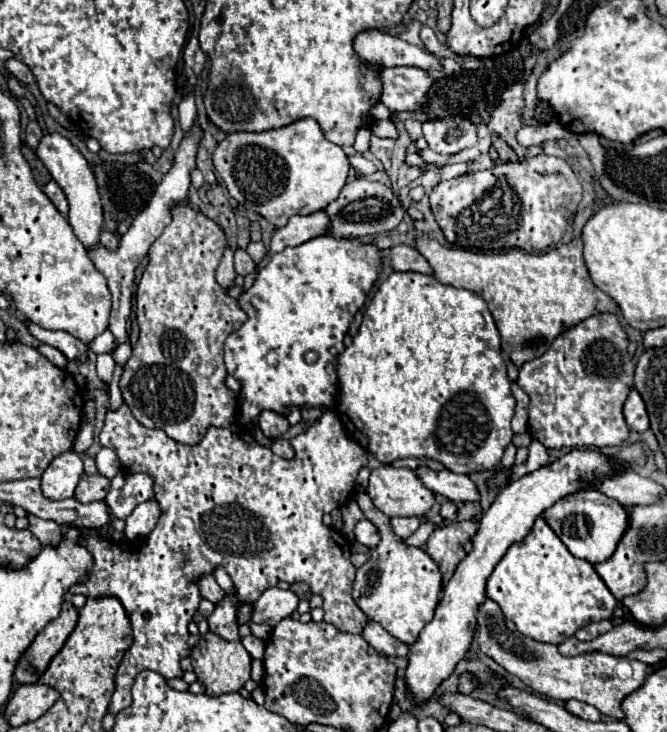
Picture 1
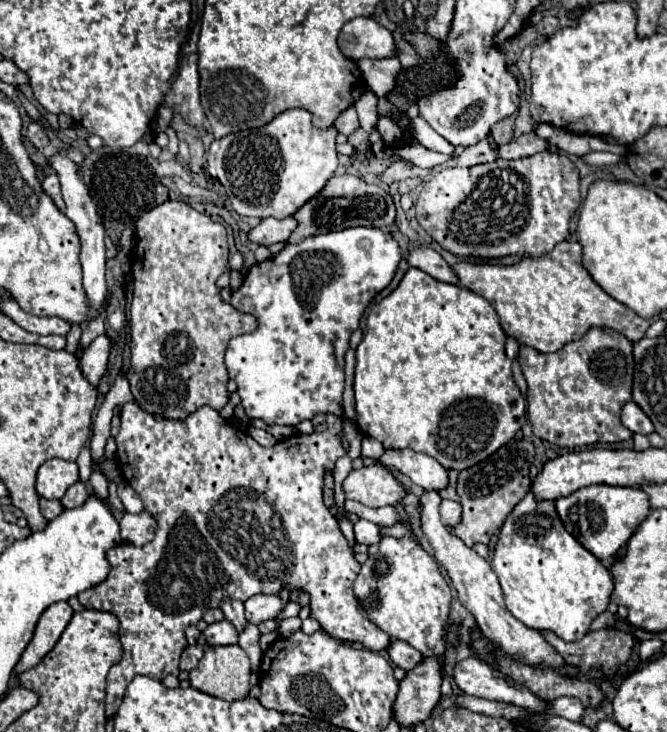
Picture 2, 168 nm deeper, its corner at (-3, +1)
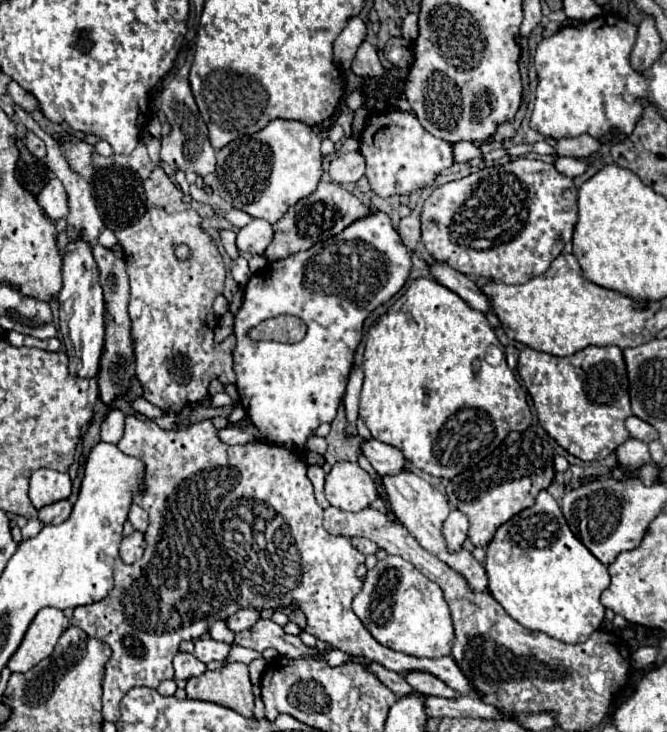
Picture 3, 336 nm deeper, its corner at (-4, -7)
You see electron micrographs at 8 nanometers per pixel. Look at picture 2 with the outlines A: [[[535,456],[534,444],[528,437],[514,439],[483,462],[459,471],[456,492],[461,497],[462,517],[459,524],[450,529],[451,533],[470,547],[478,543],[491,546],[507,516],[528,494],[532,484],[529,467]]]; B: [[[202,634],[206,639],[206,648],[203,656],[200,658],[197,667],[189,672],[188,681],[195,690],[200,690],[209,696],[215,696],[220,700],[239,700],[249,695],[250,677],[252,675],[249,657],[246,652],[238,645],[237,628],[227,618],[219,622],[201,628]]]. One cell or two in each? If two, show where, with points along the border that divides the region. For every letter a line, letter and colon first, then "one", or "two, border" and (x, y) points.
A: one
B: two, border (237, 644), (209, 644), (207, 646)

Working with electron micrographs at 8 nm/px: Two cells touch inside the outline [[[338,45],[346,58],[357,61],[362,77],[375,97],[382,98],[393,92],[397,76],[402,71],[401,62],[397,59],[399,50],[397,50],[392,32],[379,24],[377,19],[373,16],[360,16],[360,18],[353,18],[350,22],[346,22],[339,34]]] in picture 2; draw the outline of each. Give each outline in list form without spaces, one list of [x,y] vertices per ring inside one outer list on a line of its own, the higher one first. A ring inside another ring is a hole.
[[[360,16],[346,22],[339,34],[338,45],[342,54],[354,61],[399,56],[392,32],[373,16]]]
[[[397,57],[370,59],[357,61],[362,77],[375,97],[382,98],[393,92],[397,76],[402,71],[402,65]]]

